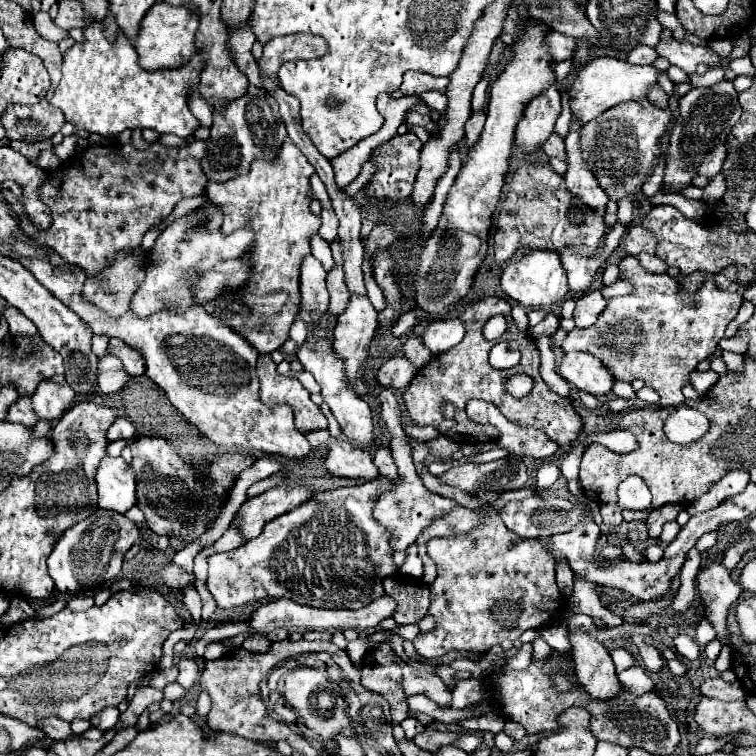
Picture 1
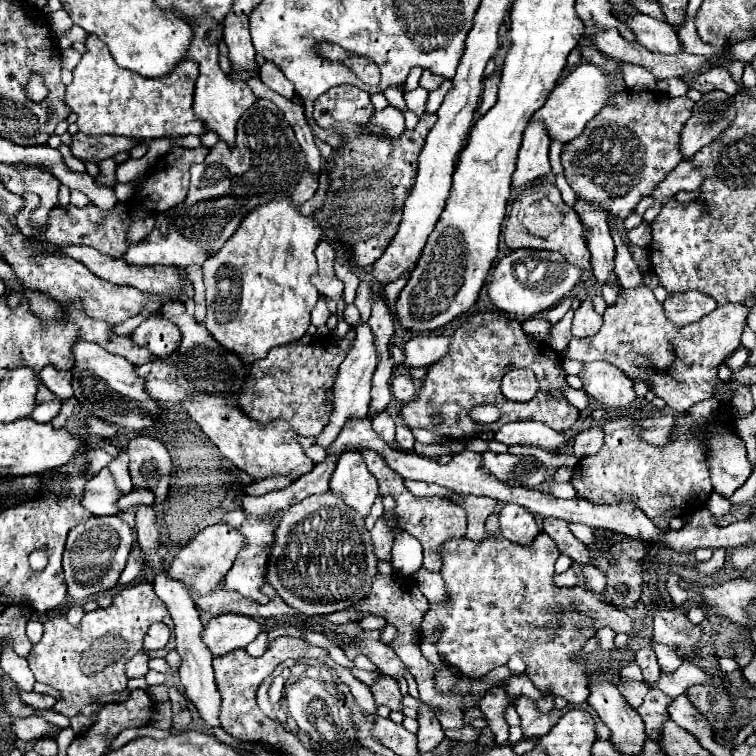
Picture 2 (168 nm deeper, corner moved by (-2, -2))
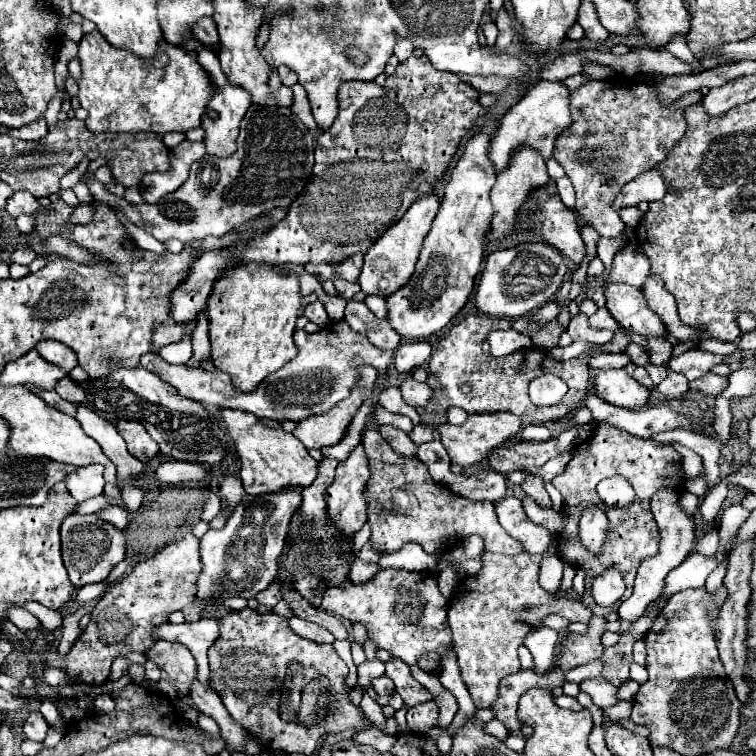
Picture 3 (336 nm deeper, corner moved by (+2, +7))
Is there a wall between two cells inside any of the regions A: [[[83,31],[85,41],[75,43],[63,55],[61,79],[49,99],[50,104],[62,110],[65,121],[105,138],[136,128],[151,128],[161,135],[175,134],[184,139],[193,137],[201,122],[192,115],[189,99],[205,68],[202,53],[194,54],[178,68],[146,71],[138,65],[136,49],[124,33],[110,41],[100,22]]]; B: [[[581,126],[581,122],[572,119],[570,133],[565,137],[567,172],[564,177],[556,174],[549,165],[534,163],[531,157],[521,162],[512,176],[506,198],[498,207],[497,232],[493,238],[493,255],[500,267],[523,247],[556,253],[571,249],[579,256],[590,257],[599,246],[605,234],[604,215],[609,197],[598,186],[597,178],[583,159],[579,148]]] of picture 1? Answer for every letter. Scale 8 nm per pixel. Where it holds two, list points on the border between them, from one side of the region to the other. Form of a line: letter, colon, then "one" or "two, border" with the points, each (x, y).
A: one
B: two, border (564, 177), (565, 187), (596, 214), (603, 216)

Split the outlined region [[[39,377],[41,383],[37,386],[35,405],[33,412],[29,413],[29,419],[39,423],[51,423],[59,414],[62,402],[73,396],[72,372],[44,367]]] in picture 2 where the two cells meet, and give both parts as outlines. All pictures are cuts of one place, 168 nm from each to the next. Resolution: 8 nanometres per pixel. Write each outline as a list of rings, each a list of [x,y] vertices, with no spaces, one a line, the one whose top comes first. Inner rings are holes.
[[[44,367],[39,377],[41,384],[44,384],[45,388],[48,388],[61,403],[72,398],[72,372],[69,370],[60,371],[53,367]]]
[[[39,383],[35,405],[33,405],[33,412],[29,413],[29,419],[39,423],[51,423],[52,419],[59,414],[60,406],[62,406],[60,400],[57,400],[44,384]]]

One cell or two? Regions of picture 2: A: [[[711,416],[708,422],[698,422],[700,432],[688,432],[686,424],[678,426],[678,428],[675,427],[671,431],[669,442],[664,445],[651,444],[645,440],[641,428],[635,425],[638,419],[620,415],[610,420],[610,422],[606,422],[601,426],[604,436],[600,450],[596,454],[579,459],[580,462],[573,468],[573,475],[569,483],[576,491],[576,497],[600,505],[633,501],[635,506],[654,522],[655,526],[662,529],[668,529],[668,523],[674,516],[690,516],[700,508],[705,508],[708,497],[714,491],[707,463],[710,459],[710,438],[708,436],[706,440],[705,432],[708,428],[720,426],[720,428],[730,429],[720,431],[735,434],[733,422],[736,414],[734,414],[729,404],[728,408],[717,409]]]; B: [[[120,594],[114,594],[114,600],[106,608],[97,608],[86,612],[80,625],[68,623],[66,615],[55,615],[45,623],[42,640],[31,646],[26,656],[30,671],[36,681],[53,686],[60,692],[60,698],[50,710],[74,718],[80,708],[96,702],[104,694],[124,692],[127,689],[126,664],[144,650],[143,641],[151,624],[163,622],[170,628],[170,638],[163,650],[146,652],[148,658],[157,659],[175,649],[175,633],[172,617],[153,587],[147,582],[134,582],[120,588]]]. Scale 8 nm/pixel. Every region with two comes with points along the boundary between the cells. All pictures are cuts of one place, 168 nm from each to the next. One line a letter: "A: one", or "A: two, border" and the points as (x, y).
A: one
B: one

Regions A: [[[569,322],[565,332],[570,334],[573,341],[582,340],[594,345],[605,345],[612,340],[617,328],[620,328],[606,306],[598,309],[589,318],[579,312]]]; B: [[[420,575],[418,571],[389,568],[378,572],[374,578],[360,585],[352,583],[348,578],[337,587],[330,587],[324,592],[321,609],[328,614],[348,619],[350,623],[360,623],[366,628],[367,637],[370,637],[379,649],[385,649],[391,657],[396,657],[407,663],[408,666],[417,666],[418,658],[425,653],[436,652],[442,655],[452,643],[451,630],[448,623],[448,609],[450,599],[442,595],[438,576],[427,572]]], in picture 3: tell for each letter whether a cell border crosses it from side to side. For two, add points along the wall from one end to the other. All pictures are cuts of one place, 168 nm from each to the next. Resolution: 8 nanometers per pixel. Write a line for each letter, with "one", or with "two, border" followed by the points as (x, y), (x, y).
A: two, border (589, 318), (588, 322), (594, 328), (608, 329), (613, 332)
B: one

